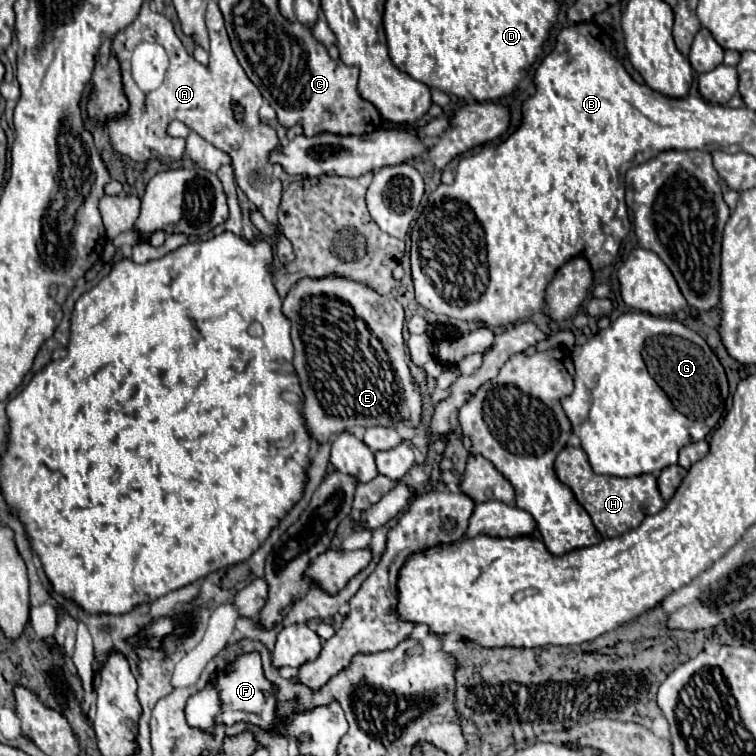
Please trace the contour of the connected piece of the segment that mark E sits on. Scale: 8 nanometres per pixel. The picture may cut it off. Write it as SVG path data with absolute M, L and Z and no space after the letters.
M302 278L282 300L282 314L292 322L294 370L304 392L302 416L310 436L324 444L334 434L342 434L354 426L392 426L418 428L422 422L424 396L418 392L414 376L406 362L406 342L402 336L406 314L398 300L382 296L372 286L342 278Z

